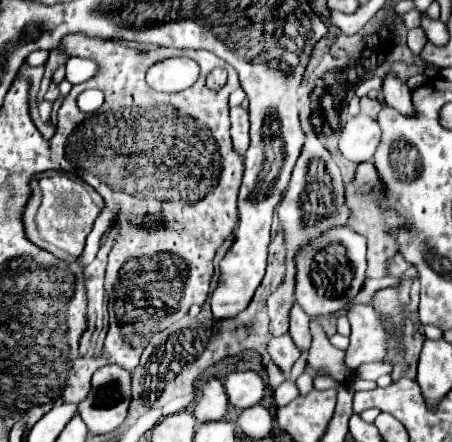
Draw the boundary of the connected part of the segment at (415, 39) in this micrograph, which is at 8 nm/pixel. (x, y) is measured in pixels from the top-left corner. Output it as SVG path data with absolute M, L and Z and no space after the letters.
M421 28L411 30L409 40L407 40L407 46L411 48L411 52L413 52L413 54L417 54L417 50L421 50L421 48L425 46L425 42L427 42L427 38L425 38L425 32L423 32Z

